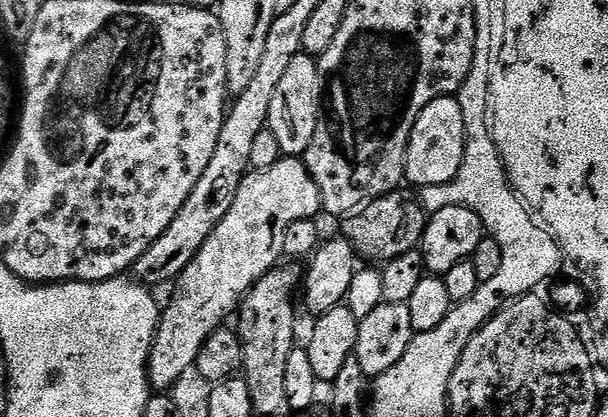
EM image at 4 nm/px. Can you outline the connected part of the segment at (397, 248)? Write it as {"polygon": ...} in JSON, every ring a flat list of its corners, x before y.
{"polygon":[[404,190,389,192,387,196,379,196,377,200,371,200,358,212,343,221,343,239,348,240,355,246,357,253,364,256,365,261,387,262,398,258,402,254,413,251,419,245,424,236,426,213,424,205,415,195,407,196]]}

